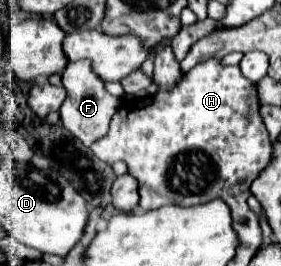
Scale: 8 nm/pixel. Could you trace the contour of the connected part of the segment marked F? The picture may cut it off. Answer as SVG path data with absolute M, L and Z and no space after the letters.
M79 59L79 61L71 61L63 75L61 75L63 87L67 89L67 97L59 109L61 113L61 123L65 125L65 129L69 129L81 143L85 143L85 147L89 147L97 137L105 135L105 131L109 129L109 119L115 115L117 107L121 105L121 99L111 95L105 89L105 83L97 77L97 73L91 67L91 61L87 59Z

